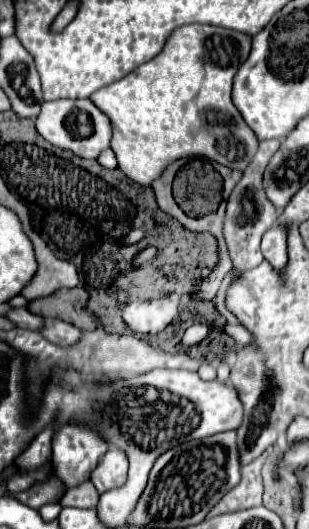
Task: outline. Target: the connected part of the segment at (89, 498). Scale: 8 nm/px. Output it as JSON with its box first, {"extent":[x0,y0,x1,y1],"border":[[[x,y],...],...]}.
{"extent":[62,482,98,508],"border":[[[82,482],[74,488],[70,488],[66,492],[66,496],[62,498],[62,507],[77,507],[77,508],[96,508],[98,504],[98,492],[96,488],[92,486],[92,482]]]}

